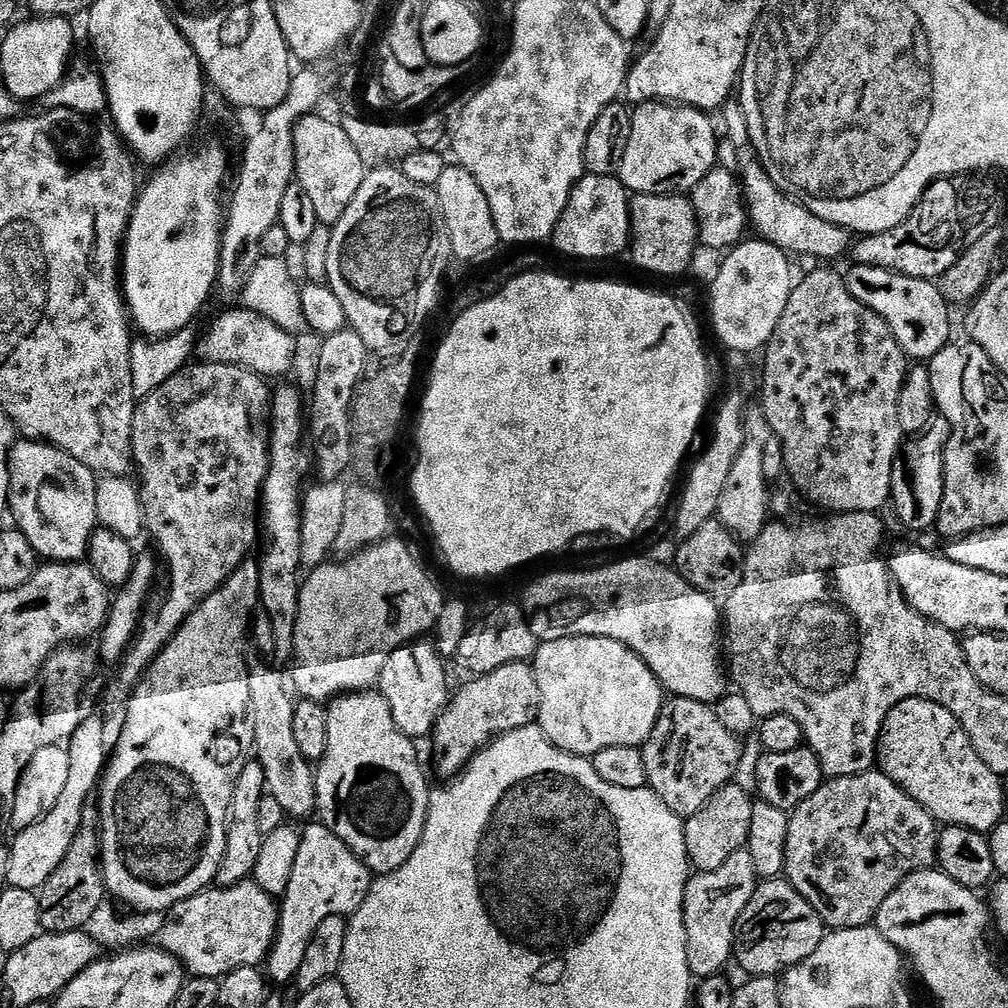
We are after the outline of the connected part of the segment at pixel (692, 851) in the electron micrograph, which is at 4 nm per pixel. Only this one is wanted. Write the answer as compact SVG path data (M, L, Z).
M729 782L708 799L706 806L702 806L702 810L698 810L698 814L689 816L684 820L684 837L686 838L688 859L691 867L696 872L713 872L718 870L726 861L733 859L737 855L735 852L743 853L745 851L748 835L750 834L750 818L752 817L753 803L753 797L748 797L746 789L739 788L736 782Z

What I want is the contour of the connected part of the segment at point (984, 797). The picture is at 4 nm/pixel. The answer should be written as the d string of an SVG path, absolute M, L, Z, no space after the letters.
M910 698L906 702L898 702L898 706L890 710L884 728L880 731L878 768L907 796L914 798L914 802L923 806L932 815L932 819L941 825L969 828L975 832L988 834L1005 819L1001 777L996 776L990 770L990 766L982 762L982 758L978 758L973 737L968 736L958 718L954 718L954 714L938 702Z

